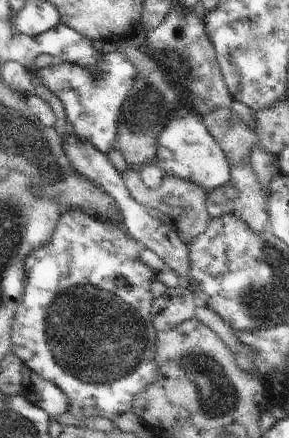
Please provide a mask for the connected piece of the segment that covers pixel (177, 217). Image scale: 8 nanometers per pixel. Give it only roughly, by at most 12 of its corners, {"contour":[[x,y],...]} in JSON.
{"contour":[[140,169],[121,173],[130,196],[185,244],[206,230],[208,193],[165,174],[160,188]]}

